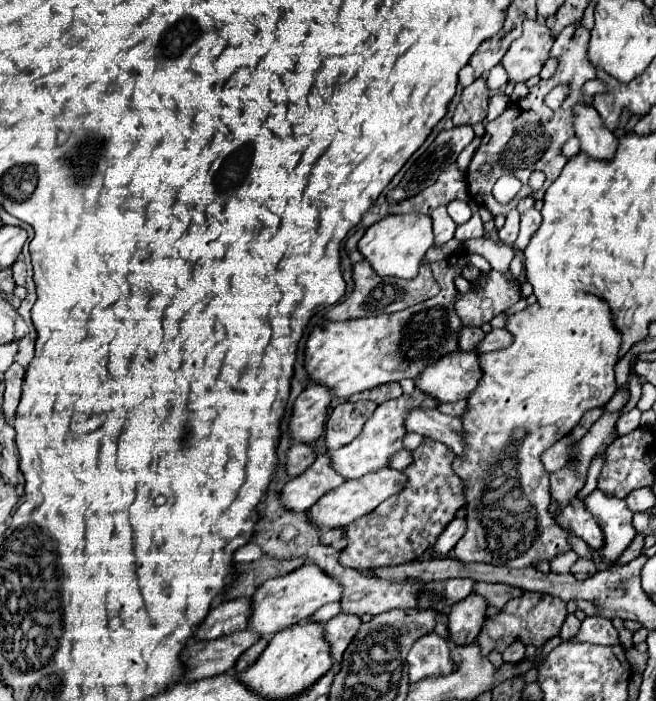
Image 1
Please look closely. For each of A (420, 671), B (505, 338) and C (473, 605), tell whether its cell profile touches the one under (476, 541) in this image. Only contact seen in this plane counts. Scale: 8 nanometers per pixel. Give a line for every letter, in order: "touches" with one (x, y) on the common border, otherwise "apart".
A: apart
B: touches (501, 348)
C: apart

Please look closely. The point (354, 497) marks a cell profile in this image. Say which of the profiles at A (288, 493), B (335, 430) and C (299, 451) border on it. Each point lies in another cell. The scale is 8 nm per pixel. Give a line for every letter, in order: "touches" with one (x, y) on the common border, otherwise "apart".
A: touches (325, 494)
B: apart
C: apart

